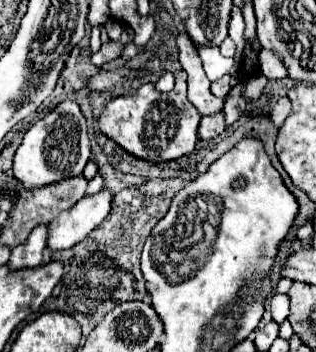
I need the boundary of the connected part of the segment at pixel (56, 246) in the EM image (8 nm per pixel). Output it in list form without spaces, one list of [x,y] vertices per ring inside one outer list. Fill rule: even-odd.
[[[103,189],[91,197],[83,197],[81,201],[77,201],[77,205],[49,221],[47,249],[57,253],[83,241],[93,229],[97,229],[105,221],[105,217],[109,215],[111,199],[111,193]]]

